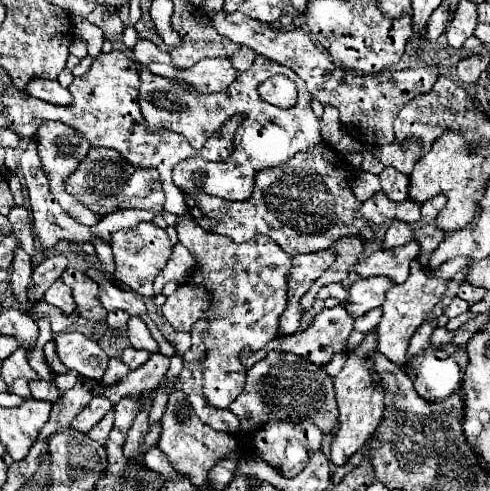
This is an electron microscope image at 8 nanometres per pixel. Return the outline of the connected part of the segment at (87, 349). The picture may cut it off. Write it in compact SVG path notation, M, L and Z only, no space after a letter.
M72 331L72 333L56 335L54 343L60 361L68 369L78 371L82 377L102 379L108 365L108 357L96 341L88 339L82 333Z

